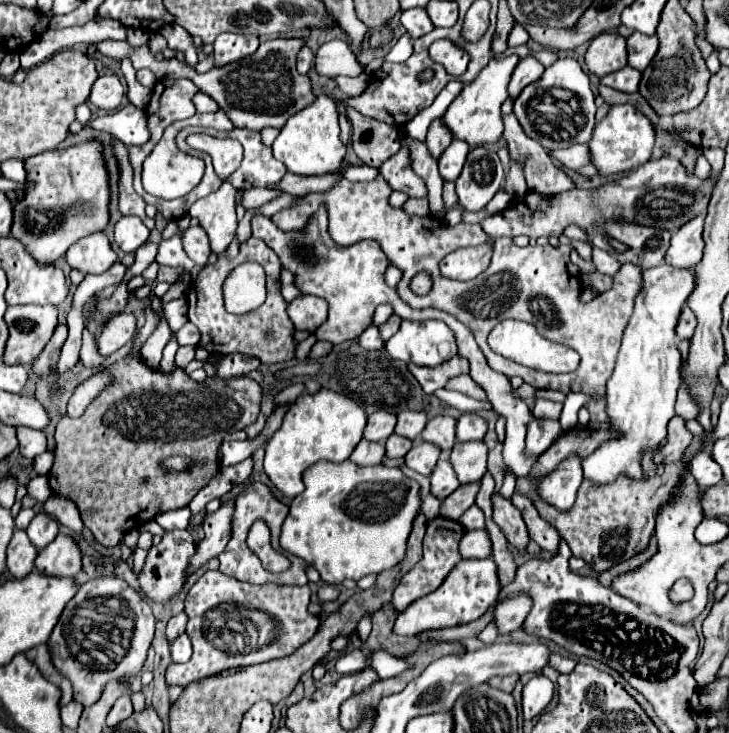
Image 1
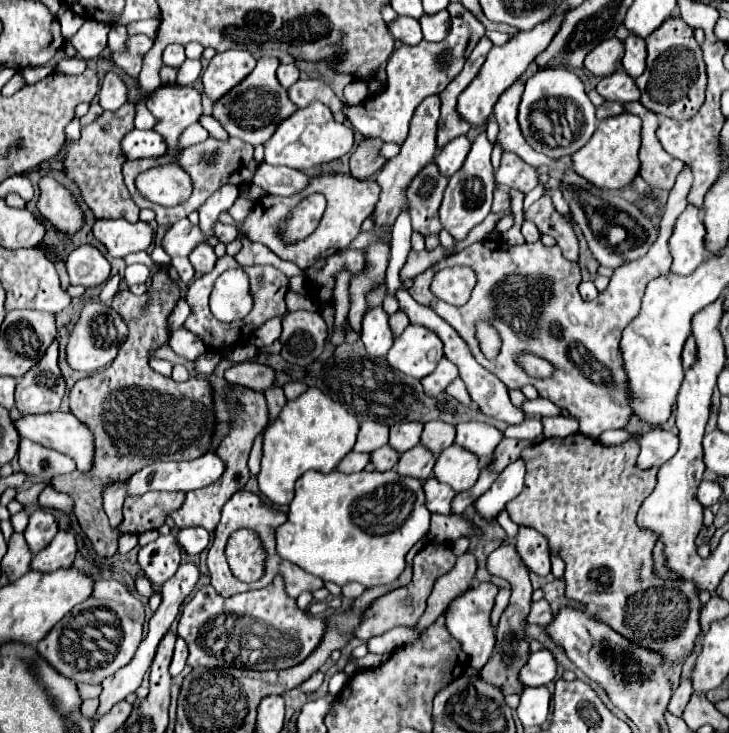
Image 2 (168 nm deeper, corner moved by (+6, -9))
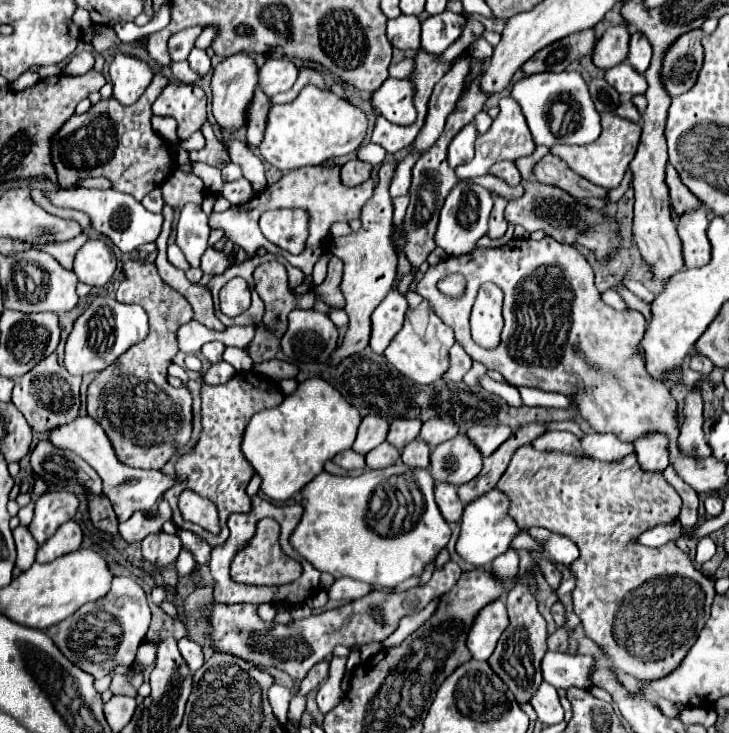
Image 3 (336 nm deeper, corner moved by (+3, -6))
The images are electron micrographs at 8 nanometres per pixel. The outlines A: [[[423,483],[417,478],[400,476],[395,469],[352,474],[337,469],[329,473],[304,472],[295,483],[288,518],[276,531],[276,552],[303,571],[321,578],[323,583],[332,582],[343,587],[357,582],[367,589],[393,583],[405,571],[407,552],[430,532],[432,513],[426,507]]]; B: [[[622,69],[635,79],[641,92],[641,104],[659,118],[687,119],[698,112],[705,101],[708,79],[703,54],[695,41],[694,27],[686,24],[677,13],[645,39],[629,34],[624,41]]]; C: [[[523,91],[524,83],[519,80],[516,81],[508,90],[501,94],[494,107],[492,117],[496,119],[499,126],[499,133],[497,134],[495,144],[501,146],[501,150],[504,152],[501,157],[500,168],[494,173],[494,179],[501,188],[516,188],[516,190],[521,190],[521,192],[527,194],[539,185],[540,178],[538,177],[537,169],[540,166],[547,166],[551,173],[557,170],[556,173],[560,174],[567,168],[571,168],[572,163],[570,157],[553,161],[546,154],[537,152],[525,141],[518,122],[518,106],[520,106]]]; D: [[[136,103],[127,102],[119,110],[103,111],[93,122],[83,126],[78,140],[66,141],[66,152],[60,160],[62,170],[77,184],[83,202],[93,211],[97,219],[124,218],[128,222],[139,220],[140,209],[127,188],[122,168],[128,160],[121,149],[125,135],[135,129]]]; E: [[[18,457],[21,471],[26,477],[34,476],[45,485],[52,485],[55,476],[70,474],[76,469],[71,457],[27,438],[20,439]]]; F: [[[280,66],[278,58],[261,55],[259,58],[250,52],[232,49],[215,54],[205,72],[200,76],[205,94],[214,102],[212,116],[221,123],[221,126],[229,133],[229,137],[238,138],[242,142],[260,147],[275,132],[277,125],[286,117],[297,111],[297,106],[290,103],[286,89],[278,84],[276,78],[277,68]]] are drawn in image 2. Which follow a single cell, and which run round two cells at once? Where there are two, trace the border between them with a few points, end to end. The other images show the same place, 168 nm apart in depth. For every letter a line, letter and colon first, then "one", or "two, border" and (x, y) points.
A: one
B: two, border (645, 39), (647, 54), (645, 67), (635, 79)
C: two, border (504, 153), (512, 151), (536, 169)
D: one
E: one
F: two, border (258, 58), (252, 70), (214, 103)

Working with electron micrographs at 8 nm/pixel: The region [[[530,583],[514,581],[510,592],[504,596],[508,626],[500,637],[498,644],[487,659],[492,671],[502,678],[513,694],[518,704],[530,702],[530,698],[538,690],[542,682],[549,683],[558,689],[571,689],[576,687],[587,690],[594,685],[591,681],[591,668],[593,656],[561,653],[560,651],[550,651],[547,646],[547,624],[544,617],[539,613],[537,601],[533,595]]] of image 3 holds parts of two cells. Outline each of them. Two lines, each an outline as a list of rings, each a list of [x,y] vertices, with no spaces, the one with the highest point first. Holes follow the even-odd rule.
[[[517,581],[512,583],[510,592],[504,596],[509,620],[508,626],[496,644],[491,657],[487,659],[492,671],[502,678],[507,689],[514,694],[518,704],[530,702],[530,698],[542,684],[541,661],[548,650],[547,624],[539,613],[532,591],[530,583],[523,584]]]
[[[547,650],[541,661],[543,682],[549,683],[558,689],[576,687],[587,690],[594,685],[591,681],[593,656],[561,653]]]

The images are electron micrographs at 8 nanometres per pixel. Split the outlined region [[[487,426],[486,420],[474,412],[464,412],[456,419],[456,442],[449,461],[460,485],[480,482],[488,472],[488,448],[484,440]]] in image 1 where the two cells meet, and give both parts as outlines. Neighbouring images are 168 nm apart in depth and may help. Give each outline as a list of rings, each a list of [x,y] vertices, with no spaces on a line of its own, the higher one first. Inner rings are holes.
[[[464,412],[456,419],[456,442],[484,440],[487,426],[488,423],[482,416],[474,412]]]
[[[485,440],[455,442],[449,461],[460,485],[480,482],[487,470],[488,448]]]

